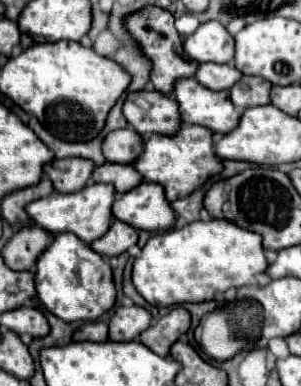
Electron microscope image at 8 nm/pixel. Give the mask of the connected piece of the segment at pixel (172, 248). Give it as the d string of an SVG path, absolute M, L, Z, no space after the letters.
M196 220L184 228L152 236L132 264L132 284L152 306L174 306L182 302L212 300L214 292L238 286L256 286L256 274L268 266L262 240L256 232L242 230L228 220Z

